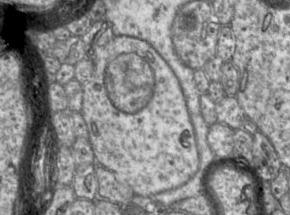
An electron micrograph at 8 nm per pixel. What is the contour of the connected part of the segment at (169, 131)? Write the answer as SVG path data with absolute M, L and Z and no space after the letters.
M115 36L94 59L94 72L88 82L83 85L83 102L81 114L87 124L89 140L96 156L96 163L111 170L116 177L127 183L136 195L153 196L154 194L171 190L188 182L199 168L199 153L195 131L187 109L179 80L160 54L146 41L130 37Z

